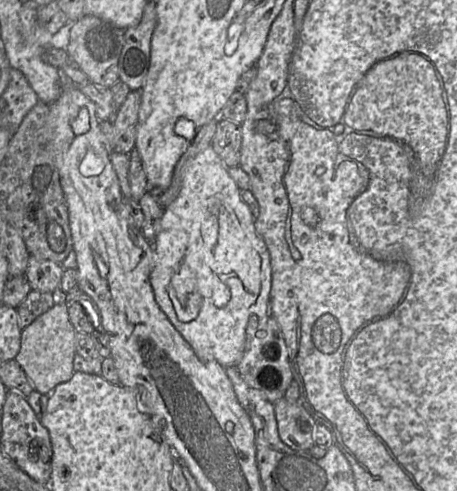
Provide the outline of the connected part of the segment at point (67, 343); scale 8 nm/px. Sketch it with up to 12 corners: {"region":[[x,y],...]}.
{"region":[[58,295],[15,361],[46,395],[73,376],[76,331]]}

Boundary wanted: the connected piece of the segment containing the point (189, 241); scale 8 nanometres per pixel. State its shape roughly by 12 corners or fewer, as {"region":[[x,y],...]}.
{"region":[[212,146],[152,246],[155,300],[237,366],[269,317],[269,251]]}

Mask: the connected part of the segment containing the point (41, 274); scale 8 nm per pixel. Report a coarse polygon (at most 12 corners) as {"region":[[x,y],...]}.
{"region":[[30,256],[32,290],[58,294],[61,264]]}

